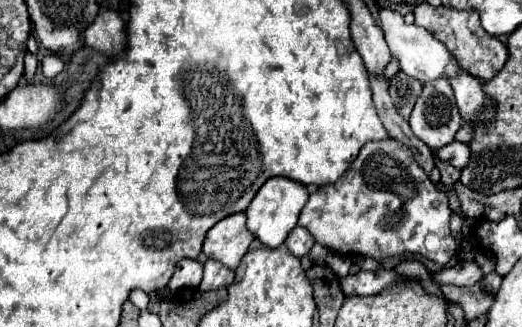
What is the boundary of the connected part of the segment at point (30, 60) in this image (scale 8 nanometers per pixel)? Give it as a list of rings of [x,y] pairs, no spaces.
[[[27,52],[27,54],[25,54],[25,78],[27,78],[29,82],[35,78],[35,70],[37,70],[37,66],[39,66],[37,56],[31,54],[31,52]]]

